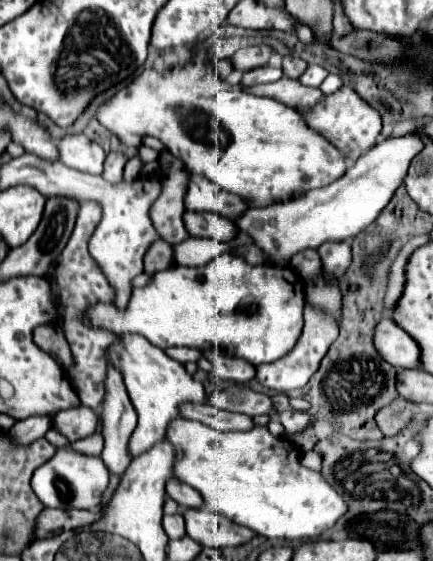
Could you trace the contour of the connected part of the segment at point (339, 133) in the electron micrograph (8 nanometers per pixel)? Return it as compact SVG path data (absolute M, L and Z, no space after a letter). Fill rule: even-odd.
M281 78L279 82L271 82L271 84L263 84L263 86L251 86L245 88L249 94L257 94L263 98L273 98L277 102L283 102L285 106L295 108L303 118L305 124L313 130L321 130L321 136L327 138L339 152L345 154L345 158L349 160L357 160L361 154L365 154L365 150L373 148L377 144L377 136L381 132L381 116L375 108L371 108L355 90L343 86L341 90L337 90L335 94L321 94L319 88L309 88L303 86L299 80L291 80L291 78Z

